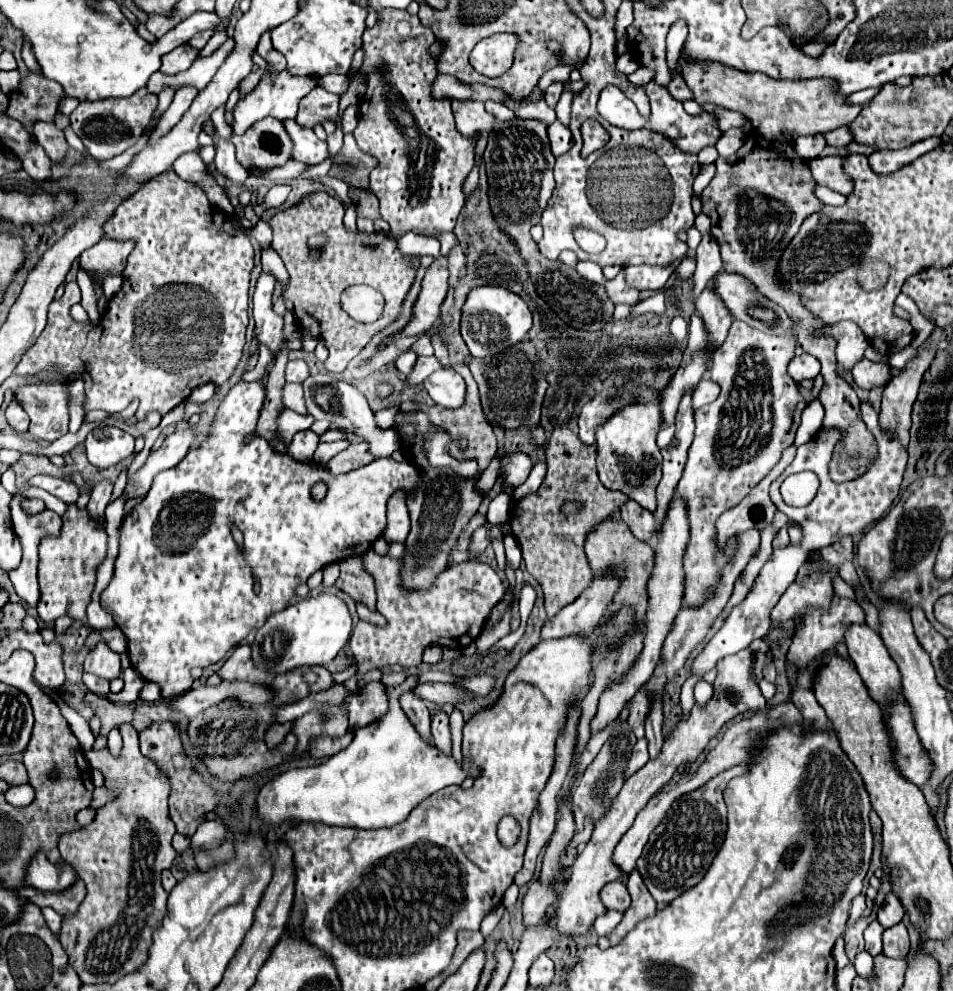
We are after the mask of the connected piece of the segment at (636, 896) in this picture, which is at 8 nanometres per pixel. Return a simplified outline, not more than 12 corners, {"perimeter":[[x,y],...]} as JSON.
{"perimeter":[[638,871],[626,885],[632,905],[618,927],[598,939],[600,949],[614,947],[640,919],[656,913],[656,901]]}

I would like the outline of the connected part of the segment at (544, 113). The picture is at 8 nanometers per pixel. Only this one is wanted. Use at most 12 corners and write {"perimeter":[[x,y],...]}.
{"perimeter":[[544,97],[520,99],[514,113],[522,119],[556,121],[556,113]]}

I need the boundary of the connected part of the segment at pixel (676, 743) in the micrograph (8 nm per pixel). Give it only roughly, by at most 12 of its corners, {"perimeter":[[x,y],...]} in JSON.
{"perimeter":[[748,647],[716,663],[694,705],[596,823],[558,899],[558,931],[584,935],[612,853],[646,803],[724,723],[764,711]]}

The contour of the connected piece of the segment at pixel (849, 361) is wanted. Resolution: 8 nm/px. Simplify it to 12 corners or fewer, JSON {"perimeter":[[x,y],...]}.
{"perimeter":[[852,321],[828,325],[836,359],[852,369],[870,345]]}

